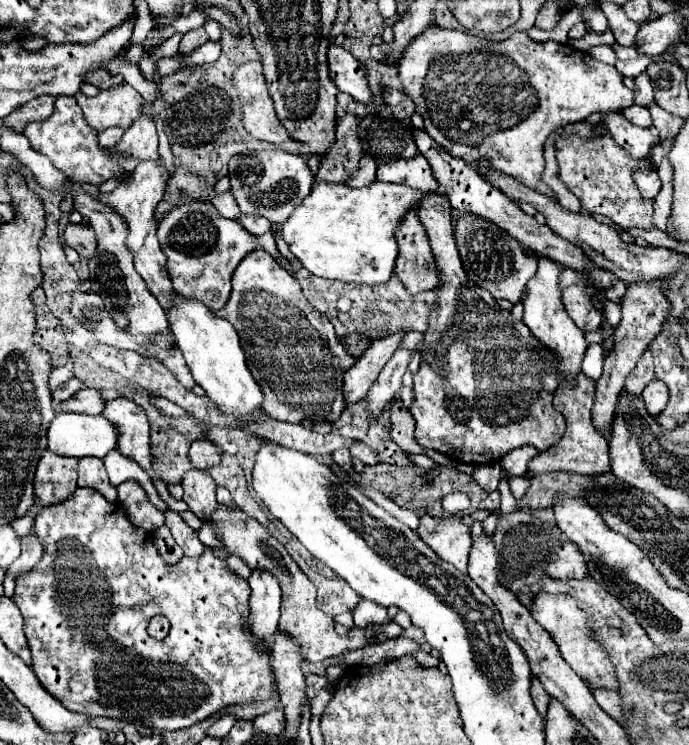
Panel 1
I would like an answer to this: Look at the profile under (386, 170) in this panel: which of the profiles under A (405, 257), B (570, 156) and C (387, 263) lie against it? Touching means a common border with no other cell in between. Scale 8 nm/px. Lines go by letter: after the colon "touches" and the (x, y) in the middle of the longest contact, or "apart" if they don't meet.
A: apart
B: apart
C: touches (405, 185)

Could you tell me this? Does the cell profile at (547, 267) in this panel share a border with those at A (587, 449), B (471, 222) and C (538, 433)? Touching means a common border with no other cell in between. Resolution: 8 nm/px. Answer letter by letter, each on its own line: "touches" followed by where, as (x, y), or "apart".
A: touches (572, 379)
B: touches (533, 274)
C: touches (544, 346)

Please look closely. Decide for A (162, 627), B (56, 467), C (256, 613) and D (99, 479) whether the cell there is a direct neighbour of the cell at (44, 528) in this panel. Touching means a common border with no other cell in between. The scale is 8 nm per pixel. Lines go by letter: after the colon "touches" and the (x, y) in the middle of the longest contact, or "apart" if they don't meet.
A: touches (168, 629)
B: touches (60, 501)
C: touches (248, 614)
D: touches (97, 491)

